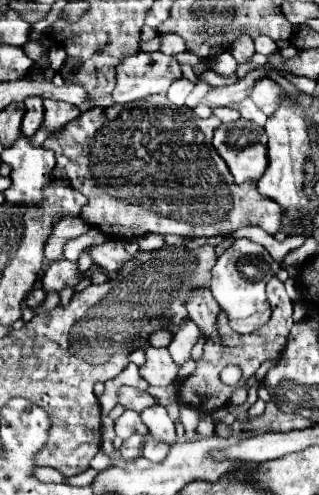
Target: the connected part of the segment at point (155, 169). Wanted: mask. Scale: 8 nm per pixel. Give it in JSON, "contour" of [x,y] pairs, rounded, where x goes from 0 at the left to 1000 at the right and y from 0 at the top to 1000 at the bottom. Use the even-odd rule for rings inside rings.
{"contour":[[[414,208],[414,212],[357,212],[357,216],[339,216],[339,220],[307,220],[307,216],[288,216],[276,224],[263,224],[245,240],[219,244],[194,265],[169,269],[157,281],[138,285],[138,301],[163,301],[176,309],[176,341],[169,341],[169,362],[194,362],[213,366],[213,374],[238,386],[251,386],[276,410],[257,418],[257,446],[270,455],[288,455],[301,463],[313,463],[339,483],[414,483],[414,479],[439,479],[439,475],[458,475],[464,467],[483,467],[483,471],[502,471],[502,475],[520,475],[520,471],[539,471],[539,475],[583,475],[596,483],[614,483],[614,479],[683,479],[683,475],[715,475],[715,471],[734,471],[740,463],[752,463],[759,455],[809,455],[821,459],[834,471],[853,475],[853,463],[871,463],[878,459],[878,418],[859,410],[859,406],[840,406],[840,398],[815,398],[815,390],[803,390],[803,366],[771,366],[759,374],[740,374],[727,354],[715,349],[715,337],[702,329],[702,321],[677,309],[677,301],[665,297],[665,273],[671,273],[671,261],[690,253],[690,240],[683,236],[658,236],[658,240],[627,240],[627,236],[583,236],[571,228],[552,228],[552,224],[533,224],[533,228],[502,228],[502,220],[489,216],[458,216],[451,208]]]}

